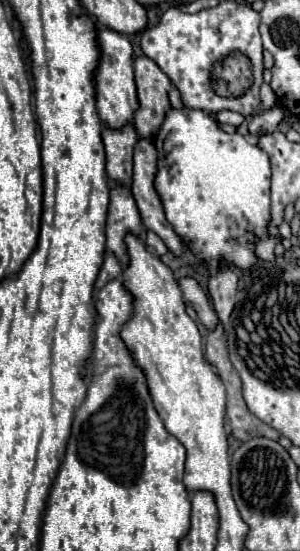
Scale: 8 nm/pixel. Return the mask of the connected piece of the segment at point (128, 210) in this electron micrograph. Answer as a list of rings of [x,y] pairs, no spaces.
[[[113,185],[107,217],[107,249],[111,249],[123,265],[127,265],[127,249],[123,243],[125,233],[139,235],[141,219],[129,187]]]

